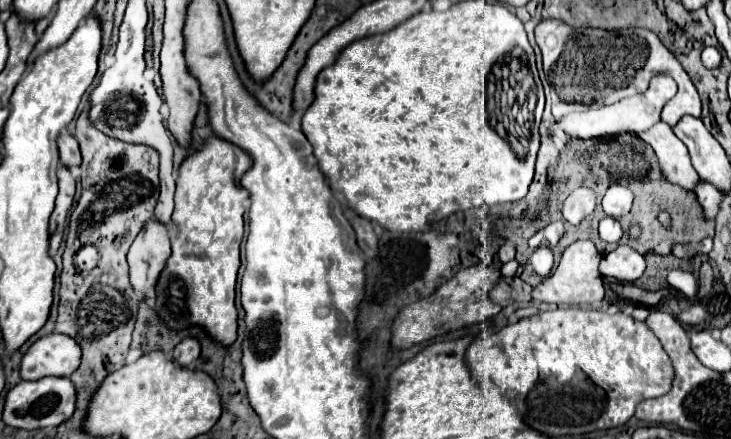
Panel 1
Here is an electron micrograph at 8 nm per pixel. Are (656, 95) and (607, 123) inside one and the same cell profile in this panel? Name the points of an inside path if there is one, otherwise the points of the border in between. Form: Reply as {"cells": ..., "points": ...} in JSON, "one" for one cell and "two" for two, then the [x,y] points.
{"cells":"one","points":[[631,115]]}

